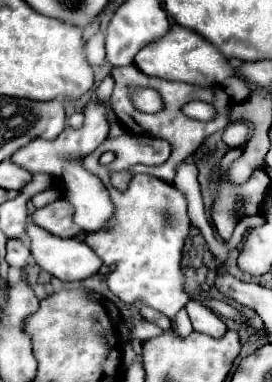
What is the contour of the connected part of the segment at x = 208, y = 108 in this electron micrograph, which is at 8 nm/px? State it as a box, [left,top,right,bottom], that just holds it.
[183,100,215,121]

